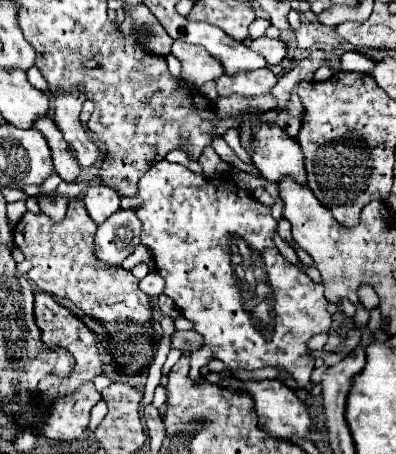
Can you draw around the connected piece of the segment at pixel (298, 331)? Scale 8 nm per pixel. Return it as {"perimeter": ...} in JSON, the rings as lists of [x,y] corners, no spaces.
{"perimeter":[[[161,160],[161,162],[155,162],[149,172],[139,180],[139,194],[135,198],[123,198],[121,200],[121,208],[131,208],[139,204],[137,208],[137,216],[139,220],[143,222],[143,230],[141,230],[141,242],[153,252],[153,260],[155,260],[155,268],[159,272],[159,276],[165,280],[165,288],[163,288],[163,294],[169,296],[177,308],[181,310],[181,314],[191,320],[195,324],[195,330],[203,336],[203,344],[197,352],[193,352],[189,358],[191,358],[191,378],[197,380],[199,378],[199,368],[209,364],[213,358],[225,362],[229,368],[245,368],[245,370],[257,370],[257,368],[265,368],[265,366],[275,366],[275,368],[281,368],[285,370],[287,374],[293,376],[293,380],[297,382],[297,388],[303,390],[307,388],[309,384],[309,378],[311,378],[311,372],[315,368],[315,360],[309,356],[309,348],[307,348],[307,342],[311,336],[319,334],[319,332],[327,332],[331,328],[331,314],[327,312],[327,300],[323,296],[323,286],[319,286],[317,282],[313,282],[307,274],[303,274],[299,268],[295,268],[291,262],[287,262],[275,242],[273,242],[273,232],[277,230],[277,224],[275,224],[275,218],[271,216],[271,208],[259,204],[249,192],[237,188],[229,178],[205,178],[201,174],[195,174],[191,172],[187,166],[181,166],[181,164],[171,164],[167,160]]]}

